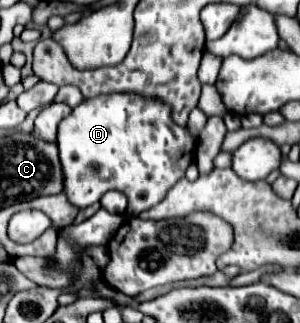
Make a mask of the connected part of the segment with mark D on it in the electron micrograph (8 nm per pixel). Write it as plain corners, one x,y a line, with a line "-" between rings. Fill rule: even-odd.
138,95
84,99
60,121
58,149
64,195
74,207
84,209
98,203
106,191
118,189
128,197
128,215
134,217
158,205
196,157
196,141
188,129
172,123
170,107
152,99
138,99

